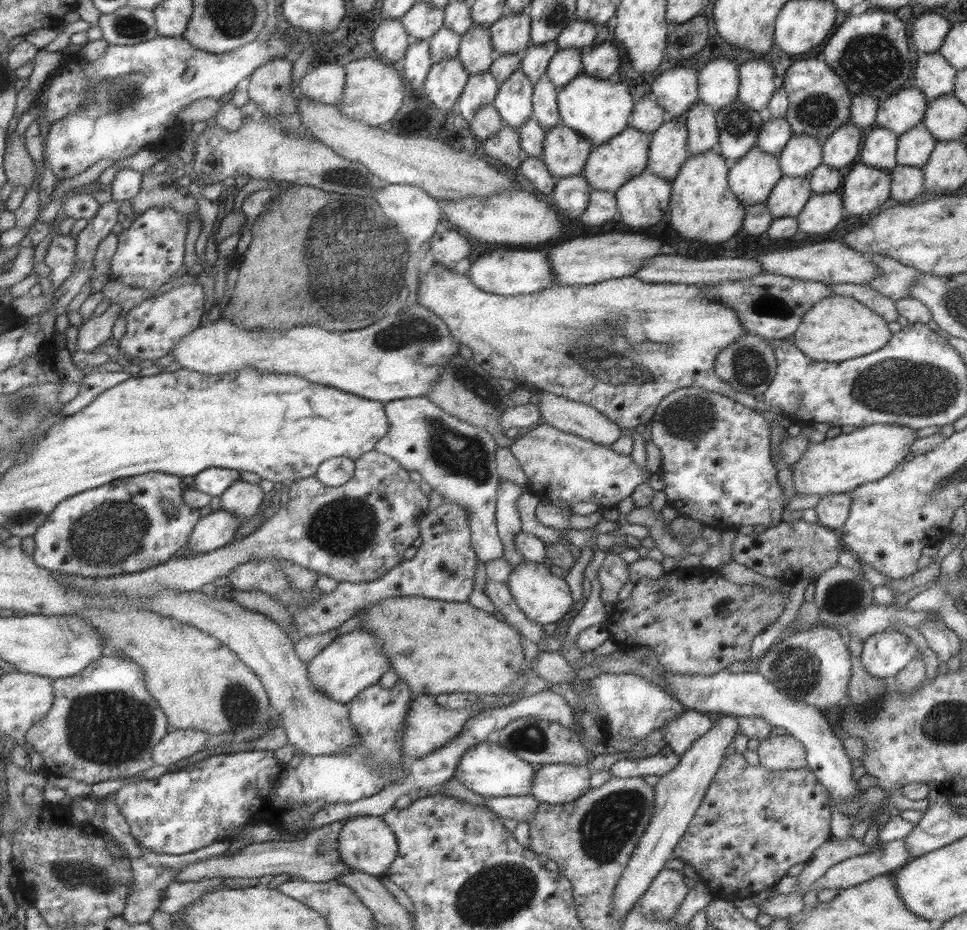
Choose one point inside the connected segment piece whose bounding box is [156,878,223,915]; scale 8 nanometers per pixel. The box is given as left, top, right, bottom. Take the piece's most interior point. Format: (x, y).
(175, 895)

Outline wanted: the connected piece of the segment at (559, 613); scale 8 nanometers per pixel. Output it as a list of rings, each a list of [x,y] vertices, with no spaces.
[[[523,561],[516,564],[508,574],[506,585],[521,613],[533,623],[541,626],[556,623],[571,610],[572,599],[567,584],[542,563]]]

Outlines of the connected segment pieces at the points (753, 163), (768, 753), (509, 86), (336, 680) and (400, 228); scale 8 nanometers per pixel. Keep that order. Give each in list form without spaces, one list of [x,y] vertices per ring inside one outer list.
[[[753,146],[729,167],[727,188],[747,206],[765,201],[779,178],[778,158]]]
[[[790,735],[767,736],[756,750],[759,765],[767,770],[795,770],[806,767],[803,745]]]
[[[519,69],[500,85],[492,103],[505,126],[518,130],[532,118],[532,82]]]
[[[355,629],[343,635],[337,635],[317,656],[307,663],[306,677],[311,684],[327,698],[346,705],[361,690],[378,682],[381,675],[390,670],[389,661],[383,655],[377,640],[369,631]]]
[[[385,184],[381,191],[375,191],[375,202],[381,206],[383,214],[394,222],[398,234],[411,244],[421,244],[430,239],[439,229],[439,222],[443,222],[443,214],[439,213],[437,200],[417,186]]]

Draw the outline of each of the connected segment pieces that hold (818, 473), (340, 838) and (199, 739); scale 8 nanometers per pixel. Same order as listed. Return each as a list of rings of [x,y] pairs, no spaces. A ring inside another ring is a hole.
[[[869,424],[853,431],[808,443],[804,453],[791,467],[793,488],[797,494],[826,494],[850,492],[860,484],[872,483],[888,475],[896,464],[909,453],[910,444],[916,439],[915,429],[896,424]]]
[[[354,816],[340,826],[336,838],[336,852],[341,863],[373,876],[386,872],[397,856],[397,841],[391,829],[379,816]]]
[[[175,729],[165,735],[151,749],[151,758],[154,765],[169,766],[169,764],[175,764],[179,760],[189,758],[195,752],[203,750],[207,739],[207,732],[201,732],[201,730]]]

